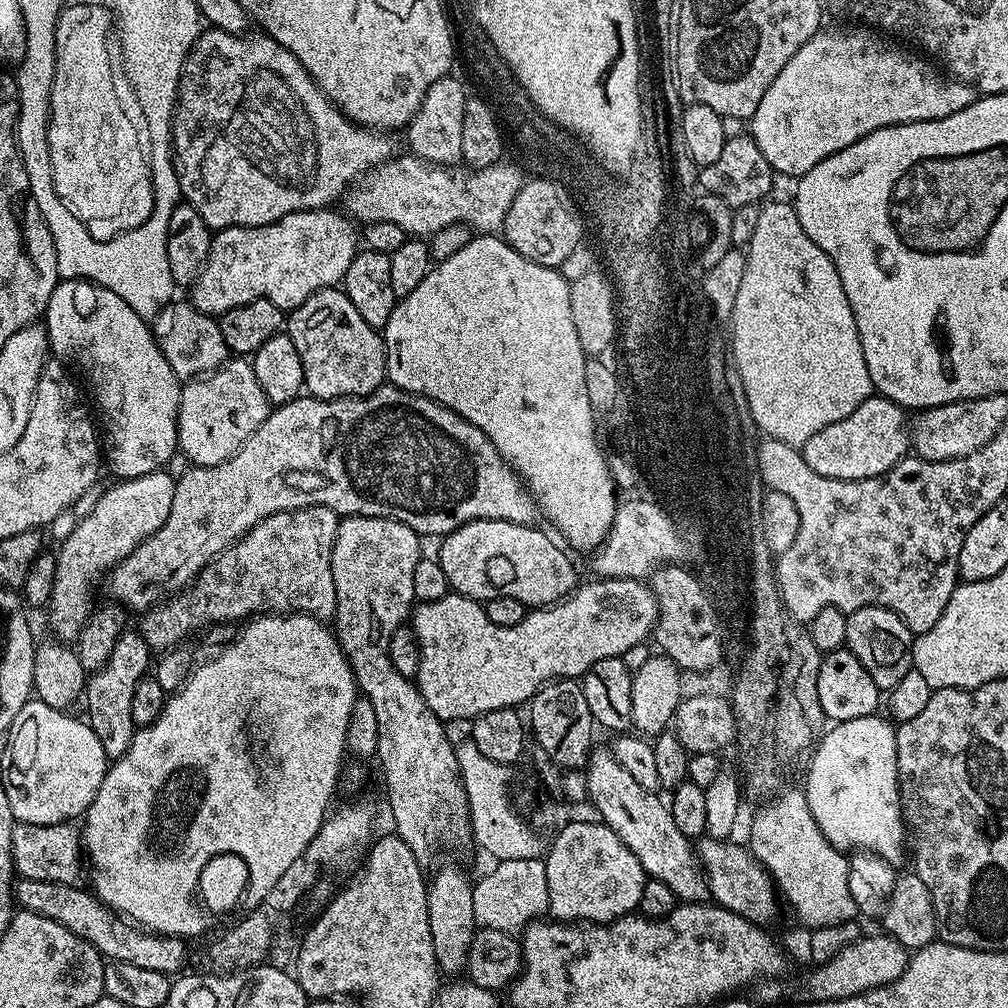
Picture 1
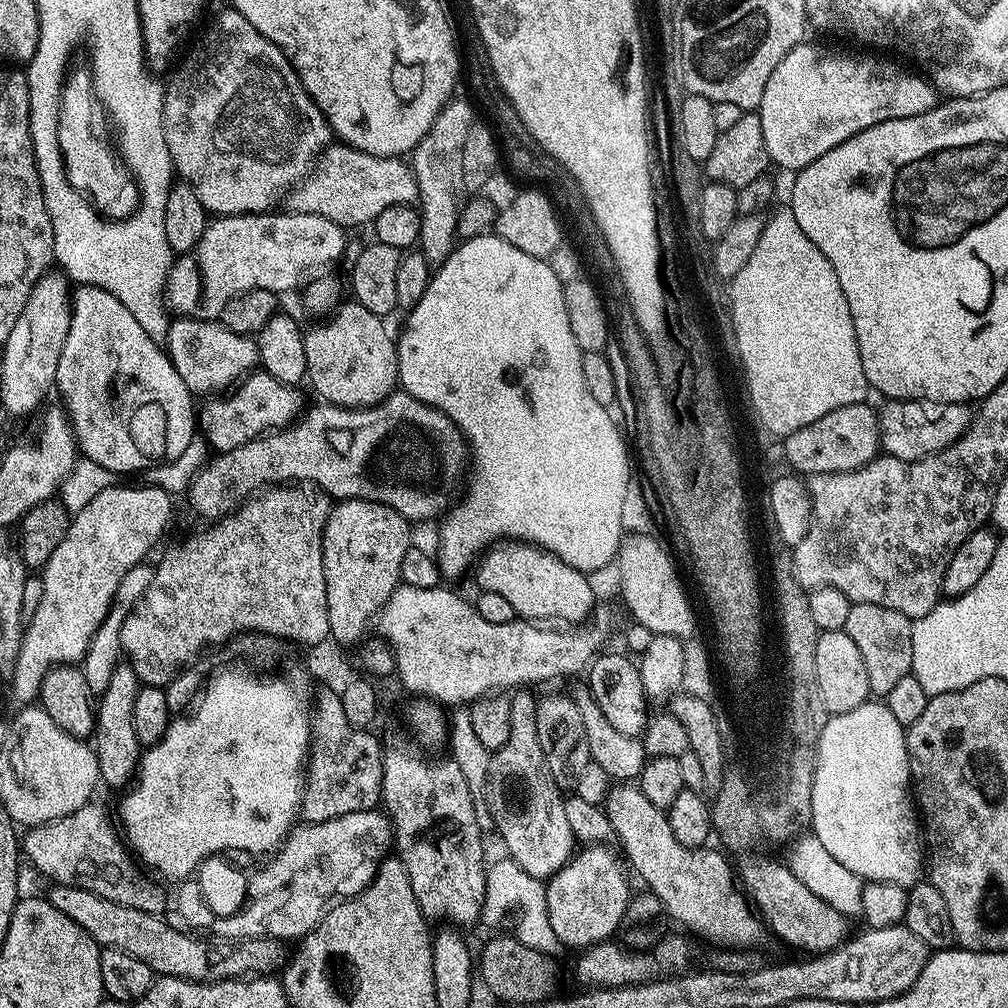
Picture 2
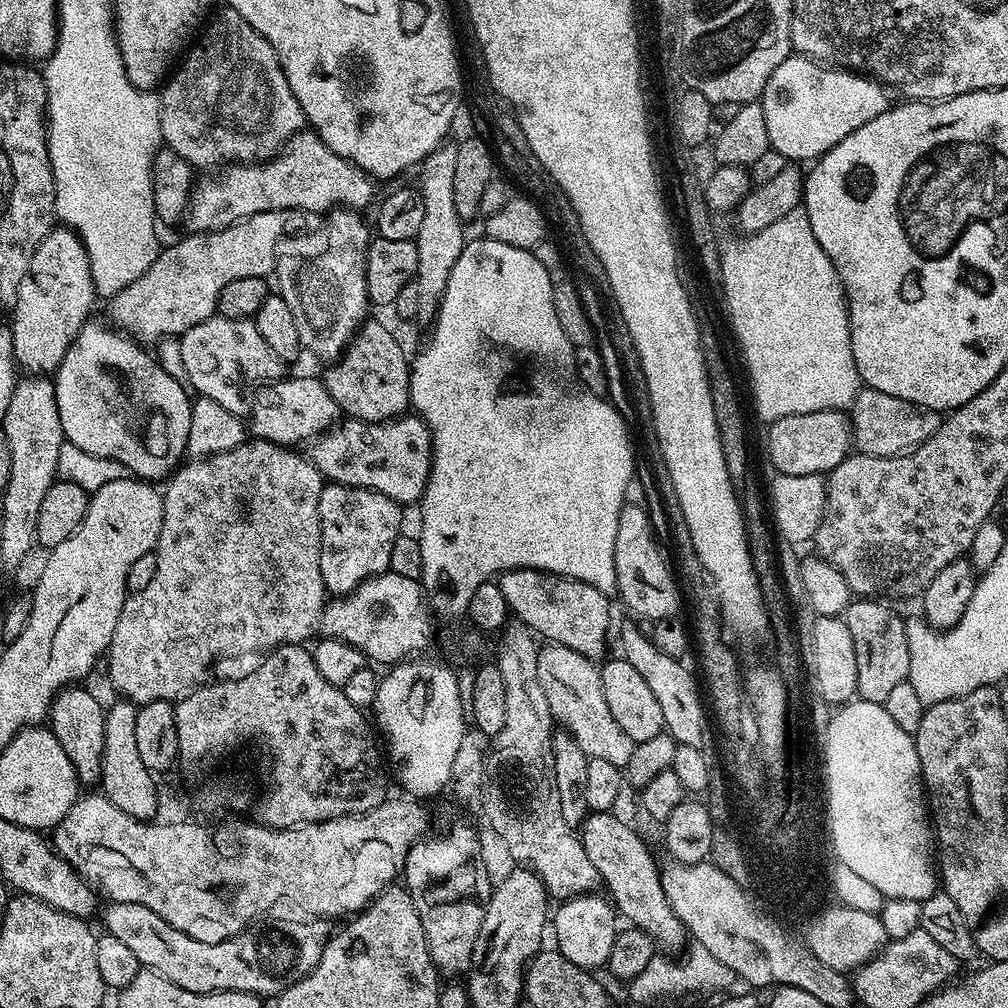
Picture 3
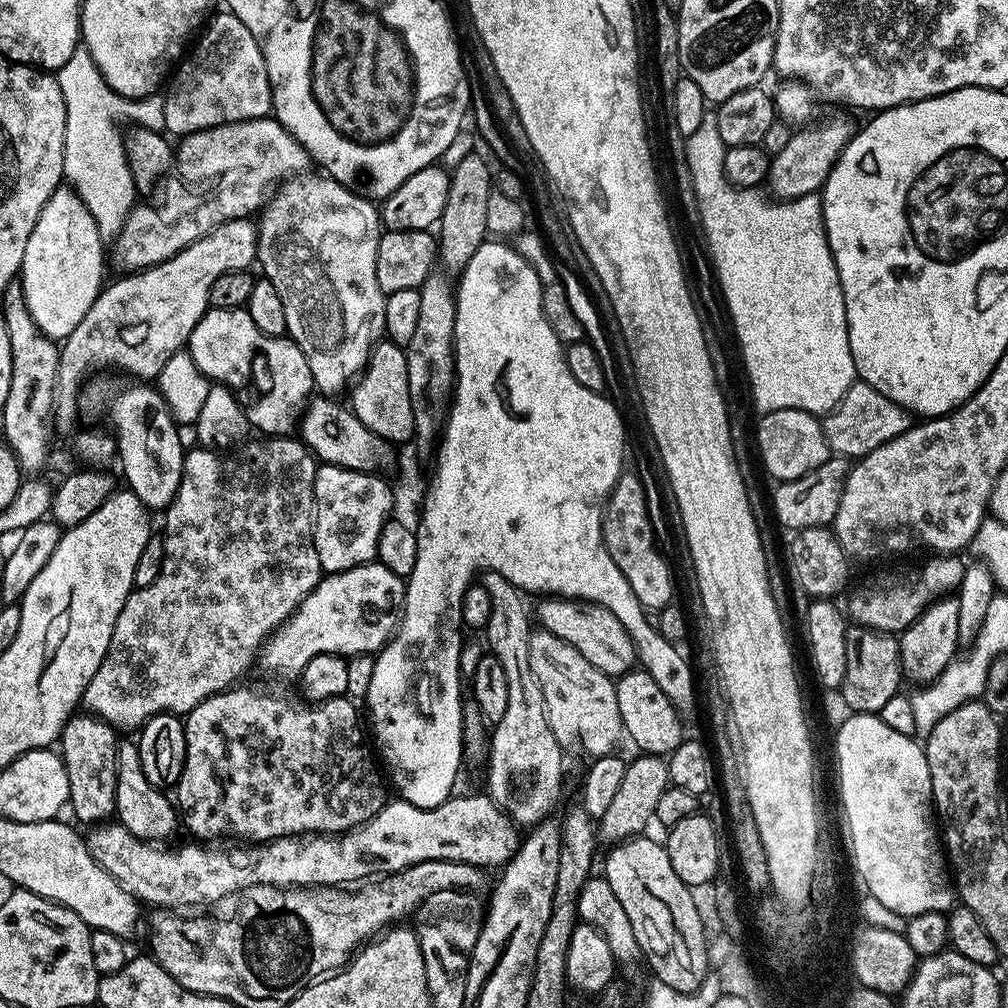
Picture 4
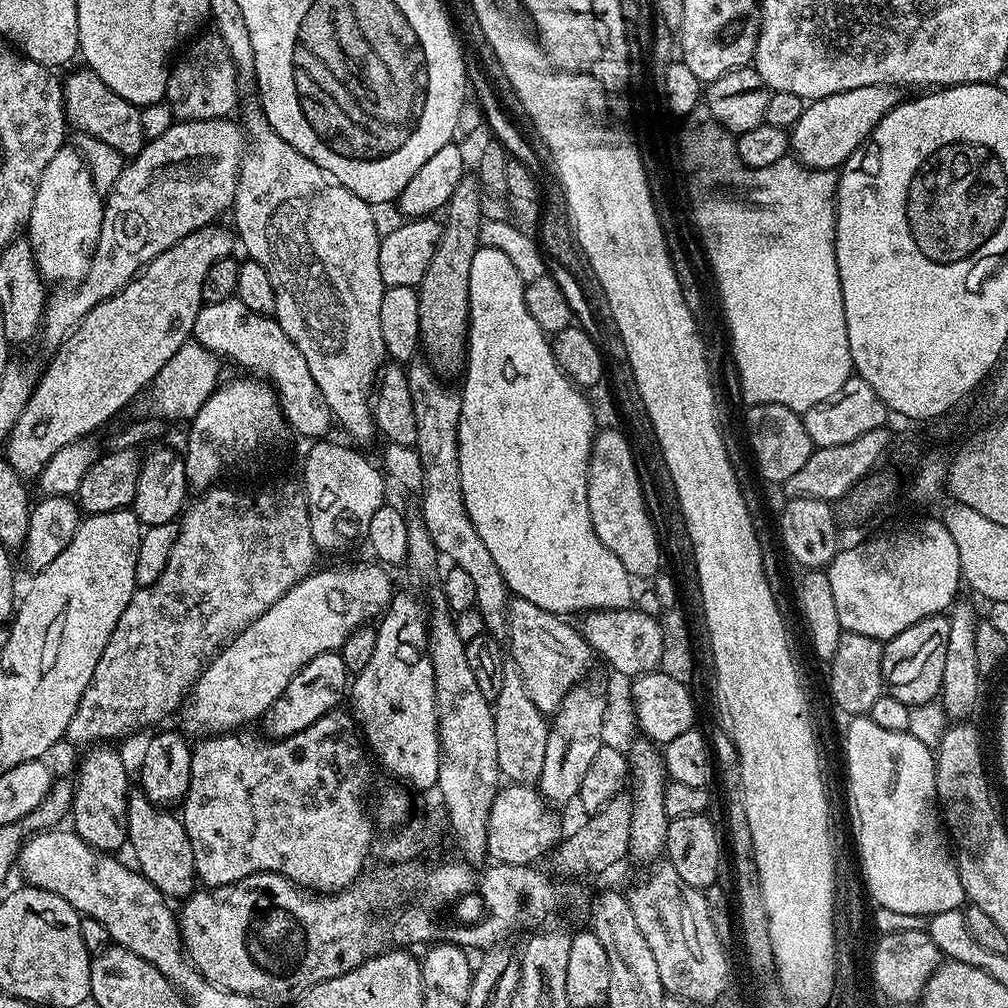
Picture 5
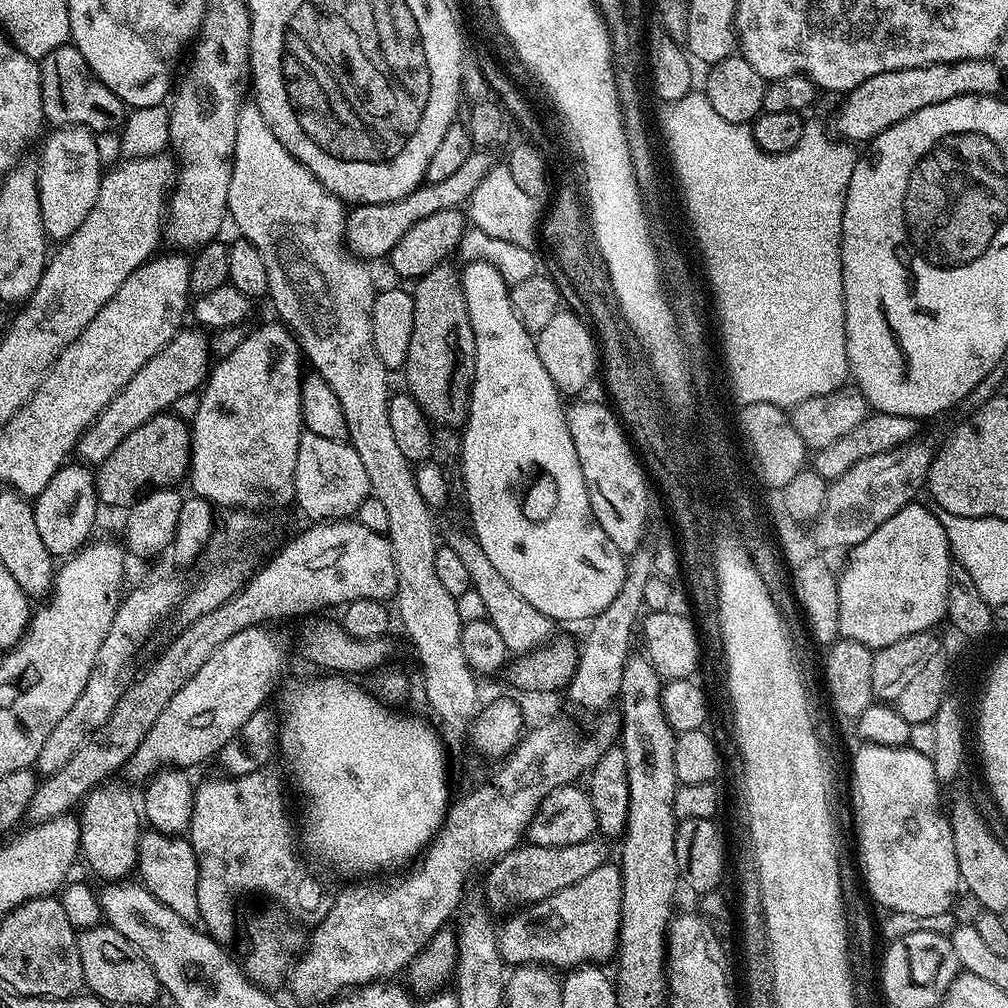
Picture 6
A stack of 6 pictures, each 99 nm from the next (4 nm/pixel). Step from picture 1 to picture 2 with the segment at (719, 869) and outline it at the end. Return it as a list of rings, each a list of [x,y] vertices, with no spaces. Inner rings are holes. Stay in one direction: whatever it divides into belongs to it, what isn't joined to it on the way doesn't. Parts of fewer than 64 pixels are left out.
[[[744,854],[740,860],[740,870],[738,866],[738,884],[749,904],[764,921],[765,929],[772,932],[780,940],[785,940],[788,944],[793,944],[796,948],[801,948],[804,954],[819,954],[828,952],[831,948],[839,948],[845,940],[849,939],[848,932],[849,917],[843,916],[838,910],[826,903],[814,890],[809,890],[807,886],[802,886],[798,878],[788,869],[787,863],[771,860],[768,854]]]

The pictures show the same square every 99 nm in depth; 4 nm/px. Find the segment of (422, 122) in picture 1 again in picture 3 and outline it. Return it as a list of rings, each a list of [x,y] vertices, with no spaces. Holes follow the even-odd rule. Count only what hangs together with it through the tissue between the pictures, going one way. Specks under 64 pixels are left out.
[[[445,142],[420,161],[420,184],[418,191],[422,198],[422,227],[418,229],[415,242],[418,246],[418,270],[414,283],[418,286],[418,314],[416,320],[435,321],[436,311],[440,309],[442,298],[446,294],[446,282],[450,282],[450,270],[458,262],[466,243],[465,225],[454,206],[454,162],[456,144]]]

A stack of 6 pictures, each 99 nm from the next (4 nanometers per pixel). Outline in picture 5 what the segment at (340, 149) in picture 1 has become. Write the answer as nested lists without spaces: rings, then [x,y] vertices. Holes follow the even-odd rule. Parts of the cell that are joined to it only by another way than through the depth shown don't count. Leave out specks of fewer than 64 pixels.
[[[219,34],[211,35],[204,36],[201,40],[193,39],[187,45],[188,53],[171,65],[166,86],[166,103],[177,121],[228,118],[237,111],[241,103],[242,81],[236,75],[230,50],[226,50],[226,42],[222,42]]]

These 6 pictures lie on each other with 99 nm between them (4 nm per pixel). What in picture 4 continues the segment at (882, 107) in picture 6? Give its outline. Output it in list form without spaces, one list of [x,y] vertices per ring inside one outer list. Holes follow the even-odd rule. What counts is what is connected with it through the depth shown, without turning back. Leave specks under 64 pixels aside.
[[[836,116],[817,128],[812,127],[804,126],[793,131],[781,152],[771,157],[766,188],[775,199],[793,200],[811,192],[819,193],[830,170],[838,162],[842,150],[852,141],[854,135],[854,127],[852,128],[851,122],[844,116]]]

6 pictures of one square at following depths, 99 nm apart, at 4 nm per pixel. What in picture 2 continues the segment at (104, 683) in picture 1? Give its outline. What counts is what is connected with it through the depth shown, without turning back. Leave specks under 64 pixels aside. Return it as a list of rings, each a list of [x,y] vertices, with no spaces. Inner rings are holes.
[[[121,662],[110,677],[106,690],[98,696],[96,704],[96,731],[94,747],[98,758],[101,781],[112,788],[124,790],[131,785],[140,766],[142,746],[134,734],[134,698],[138,698],[142,685],[132,665]]]

